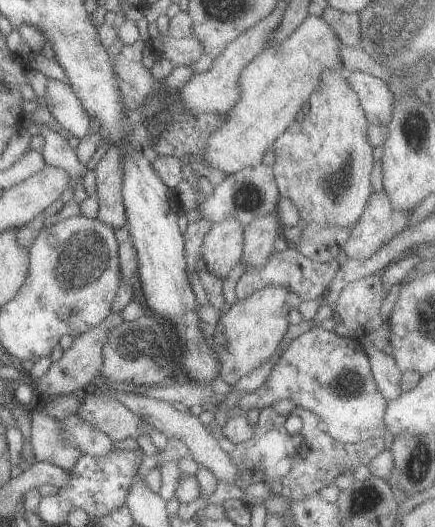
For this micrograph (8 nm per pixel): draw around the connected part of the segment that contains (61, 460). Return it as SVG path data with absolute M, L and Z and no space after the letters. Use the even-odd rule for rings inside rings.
M40 411L28 412L30 419L31 456L36 462L48 462L65 472L82 455L78 448L65 444L61 421L52 419Z

